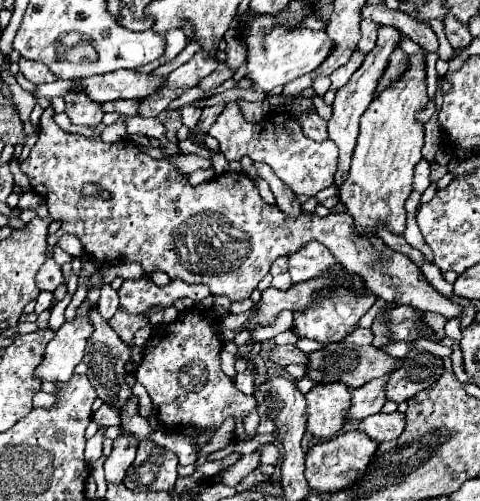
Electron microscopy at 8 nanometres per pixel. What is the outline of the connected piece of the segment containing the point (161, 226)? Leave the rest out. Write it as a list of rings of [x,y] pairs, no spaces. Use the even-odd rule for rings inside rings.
[[[42,115],[40,127],[38,127],[38,141],[36,141],[36,145],[32,147],[30,157],[20,165],[20,169],[28,175],[34,193],[38,193],[40,197],[46,197],[48,211],[50,211],[52,219],[62,219],[60,229],[58,229],[54,235],[48,235],[47,246],[50,251],[56,247],[56,241],[58,241],[60,235],[72,233],[72,235],[76,235],[76,237],[80,239],[80,243],[84,245],[84,251],[90,253],[90,255],[94,255],[100,263],[118,263],[120,259],[124,259],[124,261],[138,261],[138,263],[144,267],[146,273],[152,273],[152,269],[160,269],[160,271],[164,271],[170,279],[182,279],[182,281],[186,281],[186,283],[204,283],[204,285],[210,287],[212,295],[226,295],[226,297],[230,297],[232,301],[238,301],[238,299],[250,297],[250,293],[256,289],[256,285],[258,285],[258,283],[262,281],[262,277],[270,271],[270,265],[272,265],[278,257],[282,257],[282,255],[288,255],[288,257],[290,257],[292,253],[300,251],[306,243],[310,243],[310,241],[320,241],[322,245],[326,245],[326,247],[332,251],[332,255],[334,255],[334,257],[336,257],[350,273],[354,273],[356,277],[360,277],[360,279],[364,281],[366,289],[374,291],[380,299],[384,299],[384,301],[388,301],[388,303],[394,303],[394,305],[412,305],[412,307],[416,307],[416,309],[420,309],[420,311],[432,311],[432,313],[444,315],[446,319],[454,319],[454,317],[460,317],[460,315],[462,315],[462,307],[460,307],[458,303],[452,303],[452,301],[446,299],[444,295],[440,295],[440,293],[424,279],[424,275],[418,271],[418,267],[416,267],[406,255],[392,251],[378,235],[370,235],[370,237],[354,235],[354,219],[350,219],[350,215],[338,213],[338,215],[320,217],[320,215],[316,215],[316,213],[310,213],[310,215],[304,213],[304,215],[298,215],[298,217],[288,217],[288,215],[284,215],[278,207],[266,205],[266,203],[262,201],[260,193],[258,193],[256,183],[254,183],[248,175],[244,175],[244,173],[232,173],[232,171],[228,171],[228,173],[224,173],[224,175],[214,177],[212,181],[206,181],[206,183],[200,183],[200,185],[190,185],[190,183],[188,183],[188,175],[182,173],[182,171],[180,171],[174,163],[170,163],[168,159],[152,159],[150,155],[138,151],[138,147],[136,147],[132,141],[104,143],[100,137],[82,137],[82,135],[66,133],[66,131],[62,131],[62,129],[54,123],[54,119],[52,119],[50,115]],[[86,183],[96,183],[96,185],[100,185],[104,191],[108,191],[108,199],[82,199],[82,193],[80,193],[80,191],[82,191],[82,185],[86,185]]]

